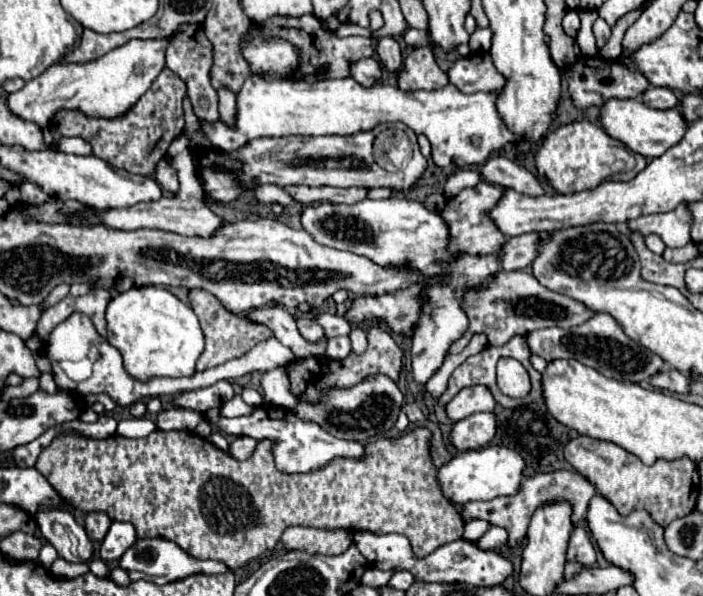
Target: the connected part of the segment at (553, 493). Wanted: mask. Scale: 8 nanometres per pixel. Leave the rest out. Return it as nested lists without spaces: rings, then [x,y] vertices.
[[[561,469],[561,471],[553,471],[553,473],[539,473],[535,477],[529,477],[521,483],[521,491],[513,497],[495,497],[491,501],[471,501],[463,507],[463,519],[487,519],[491,521],[493,525],[501,525],[509,531],[509,545],[511,547],[517,547],[521,543],[521,539],[525,537],[527,533],[527,525],[531,521],[531,515],[533,511],[547,503],[547,501],[553,501],[553,499],[565,499],[573,505],[573,523],[579,523],[585,519],[587,515],[587,507],[589,507],[589,501],[593,499],[593,495],[597,493],[595,485],[579,475],[577,471],[567,471],[567,469]]]

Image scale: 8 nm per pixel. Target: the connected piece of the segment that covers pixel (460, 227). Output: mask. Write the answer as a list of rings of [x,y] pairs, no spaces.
[[[481,181],[473,189],[463,189],[457,197],[447,201],[441,215],[451,231],[451,251],[473,253],[473,255],[489,255],[501,251],[503,243],[507,241],[507,235],[503,235],[487,215],[487,211],[491,211],[491,207],[495,207],[495,203],[499,203],[501,197],[503,191],[497,185]]]

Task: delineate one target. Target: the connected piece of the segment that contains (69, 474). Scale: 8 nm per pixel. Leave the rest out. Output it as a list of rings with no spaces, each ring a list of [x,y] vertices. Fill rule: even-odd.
[[[417,427],[413,431],[409,431],[407,435],[403,435],[401,439],[377,439],[369,445],[365,445],[365,453],[367,457],[363,461],[353,461],[353,459],[335,459],[331,461],[325,469],[309,473],[309,475],[285,475],[281,471],[275,469],[275,461],[271,455],[271,443],[269,441],[259,441],[255,453],[247,459],[247,461],[235,461],[229,453],[217,449],[213,443],[209,443],[207,439],[203,439],[201,435],[193,433],[193,431],[153,431],[151,435],[143,437],[143,439],[127,439],[121,435],[111,435],[105,439],[89,439],[83,437],[79,433],[73,431],[63,431],[59,433],[53,443],[41,453],[39,461],[37,461],[37,471],[53,485],[53,489],[75,509],[79,511],[103,511],[107,513],[113,521],[129,521],[133,523],[137,537],[165,537],[175,541],[181,549],[185,549],[189,555],[197,557],[197,559],[215,559],[215,561],[223,561],[229,569],[237,569],[243,567],[245,563],[249,563],[251,559],[259,557],[263,551],[273,549],[281,537],[281,533],[291,527],[291,525],[303,525],[303,527],[325,527],[325,529],[347,529],[347,531],[371,531],[377,535],[385,535],[385,533],[399,533],[405,535],[411,543],[411,549],[415,553],[415,557],[427,557],[429,553],[433,553],[439,545],[461,539],[463,535],[463,519],[459,515],[459,511],[445,499],[443,491],[439,491],[439,483],[435,483],[435,475],[437,475],[437,467],[431,461],[431,453],[429,453],[429,439],[431,439],[431,431],[425,427]]]

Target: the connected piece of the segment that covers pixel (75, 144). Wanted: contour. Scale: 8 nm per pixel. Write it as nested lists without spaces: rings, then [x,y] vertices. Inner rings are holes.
[[[63,137],[57,147],[63,153],[75,153],[75,155],[91,155],[91,145],[79,137]]]

